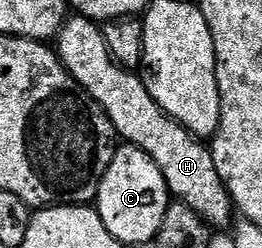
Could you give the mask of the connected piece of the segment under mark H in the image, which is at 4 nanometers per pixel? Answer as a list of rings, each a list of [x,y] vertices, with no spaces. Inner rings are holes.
[[[85,16],[68,19],[58,34],[57,51],[67,73],[99,103],[101,110],[105,110],[109,122],[113,122],[116,137],[149,154],[149,158],[157,162],[157,170],[161,170],[165,178],[168,193],[178,203],[189,205],[212,229],[230,229],[233,201],[223,185],[221,174],[217,174],[210,147],[157,106],[142,75],[111,59],[102,27]]]

